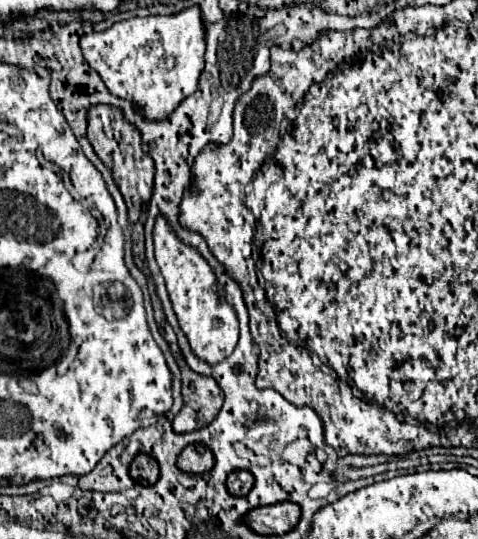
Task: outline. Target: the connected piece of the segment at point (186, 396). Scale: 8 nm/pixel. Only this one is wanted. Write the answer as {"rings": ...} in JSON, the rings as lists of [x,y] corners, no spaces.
{"rings":[[[187,364],[181,366],[183,376],[183,408],[173,418],[173,430],[193,432],[213,422],[223,406],[223,390],[215,378],[193,372]]]}

